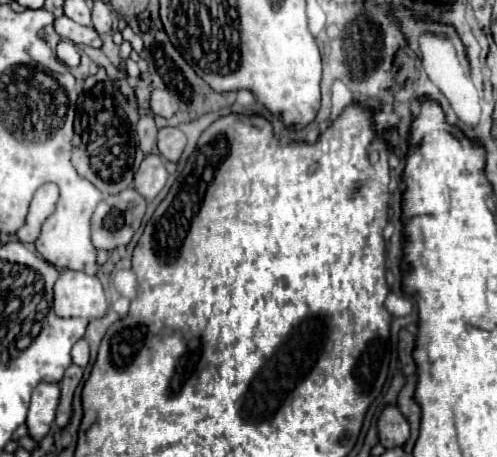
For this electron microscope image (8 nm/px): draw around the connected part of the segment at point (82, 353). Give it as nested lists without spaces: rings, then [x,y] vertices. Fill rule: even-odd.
[[[80,339],[74,347],[72,347],[72,361],[80,367],[86,367],[88,361],[90,361],[90,355],[88,355],[88,341],[86,339]]]

